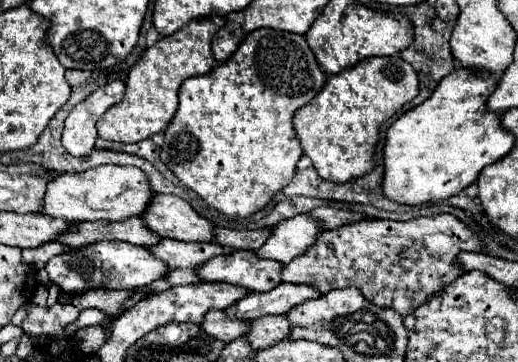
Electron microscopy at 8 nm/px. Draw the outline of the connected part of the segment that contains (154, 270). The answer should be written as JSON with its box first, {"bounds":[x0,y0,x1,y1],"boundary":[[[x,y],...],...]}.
{"bounds":[46,241,168,293],"boundary":[[[102,241],[94,245],[80,247],[76,253],[64,253],[56,255],[46,265],[48,277],[62,289],[72,293],[82,293],[84,289],[92,287],[106,287],[106,289],[136,289],[150,285],[156,279],[164,279],[164,273],[168,271],[168,265],[164,265],[158,257],[152,257],[146,247],[128,245],[124,241]]]}

